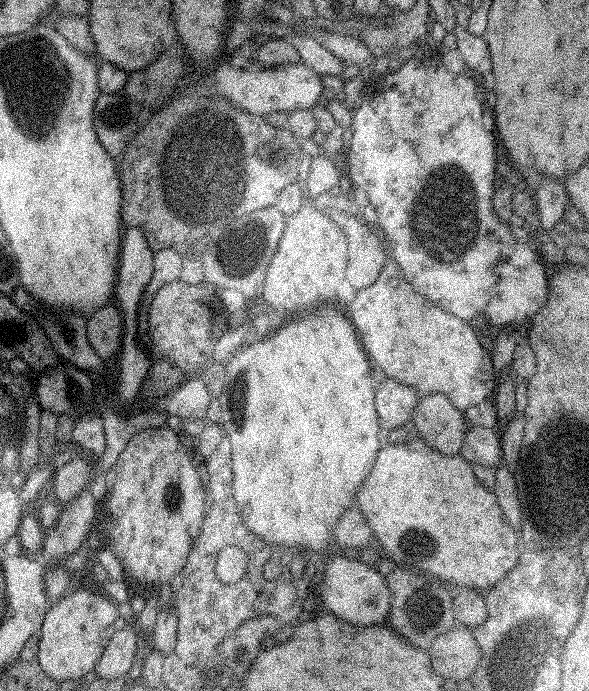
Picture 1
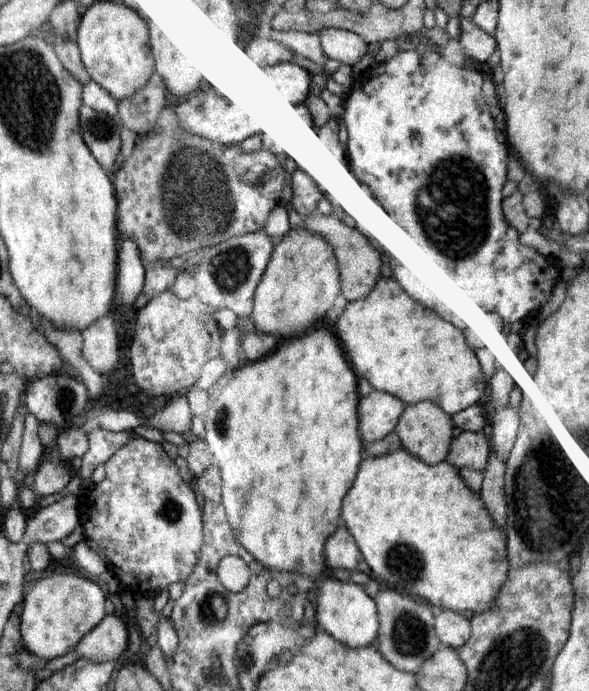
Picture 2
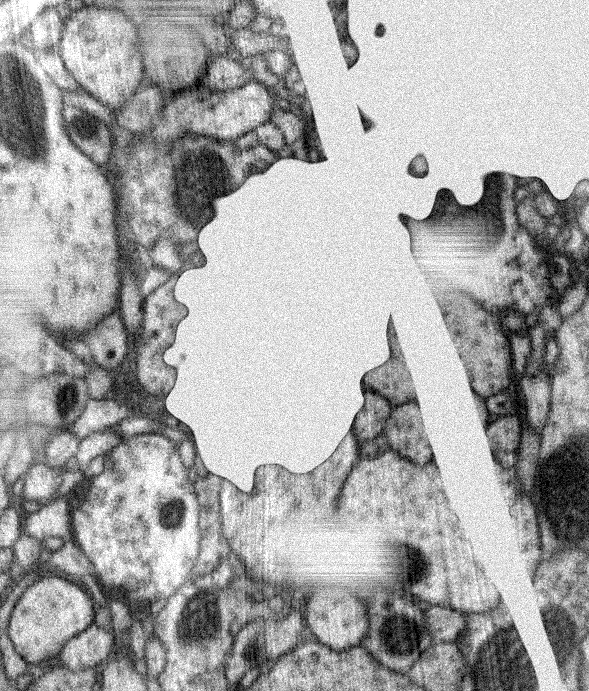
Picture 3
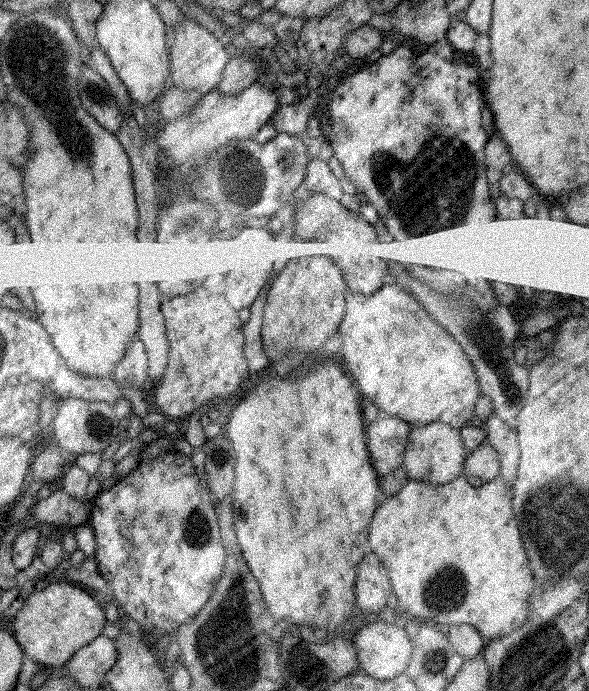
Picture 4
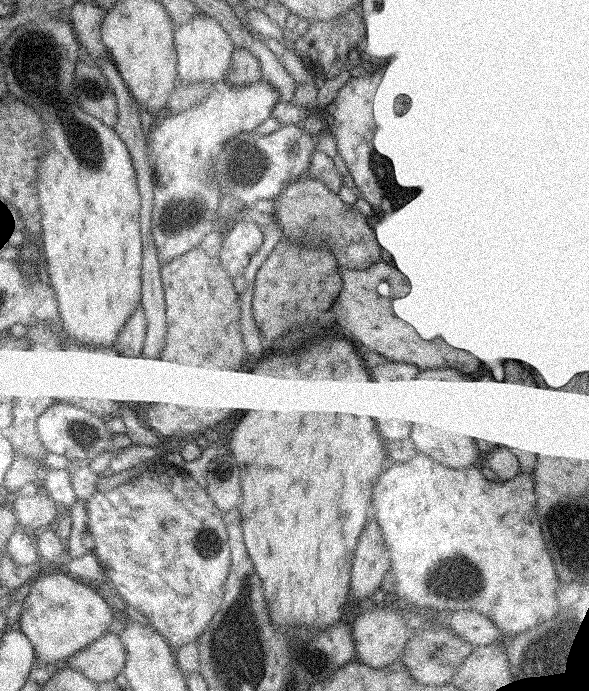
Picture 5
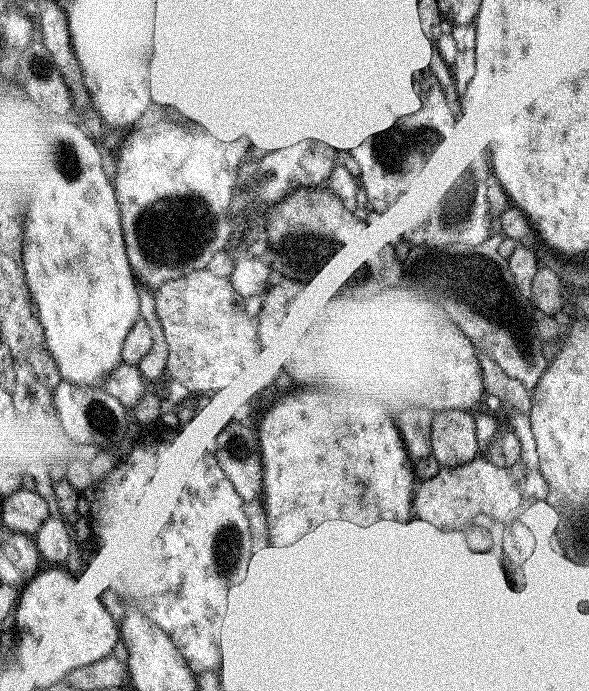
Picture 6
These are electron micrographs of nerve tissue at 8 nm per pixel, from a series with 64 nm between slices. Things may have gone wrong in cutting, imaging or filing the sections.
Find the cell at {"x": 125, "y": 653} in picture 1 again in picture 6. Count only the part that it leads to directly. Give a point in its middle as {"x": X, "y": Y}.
{"x": 112, "y": 673}

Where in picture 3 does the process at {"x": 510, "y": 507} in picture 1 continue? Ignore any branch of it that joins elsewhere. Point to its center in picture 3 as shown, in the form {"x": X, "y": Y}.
{"x": 528, "y": 456}

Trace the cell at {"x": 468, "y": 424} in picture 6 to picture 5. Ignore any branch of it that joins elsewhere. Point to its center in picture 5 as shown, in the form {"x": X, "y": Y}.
{"x": 443, "y": 436}

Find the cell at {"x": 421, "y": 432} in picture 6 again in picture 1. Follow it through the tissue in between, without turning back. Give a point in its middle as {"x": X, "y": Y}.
{"x": 397, "y": 403}

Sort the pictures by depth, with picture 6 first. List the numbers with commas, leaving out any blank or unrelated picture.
6, 5, 4, 3, 2, 1

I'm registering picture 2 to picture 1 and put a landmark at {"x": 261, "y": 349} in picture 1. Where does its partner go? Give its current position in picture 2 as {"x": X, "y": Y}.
{"x": 246, "y": 369}

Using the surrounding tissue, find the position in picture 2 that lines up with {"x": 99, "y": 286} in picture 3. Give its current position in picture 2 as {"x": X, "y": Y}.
{"x": 99, "y": 292}

